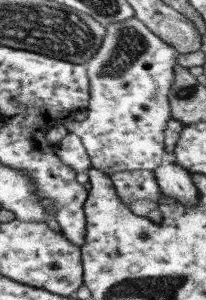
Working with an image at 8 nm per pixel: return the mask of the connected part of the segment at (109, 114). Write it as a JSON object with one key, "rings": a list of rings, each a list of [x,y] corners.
{"rings":[[[134,16],[121,23],[107,24],[100,48],[84,63],[88,77],[89,100],[87,116],[81,121],[64,124],[67,132],[75,133],[86,151],[90,167],[111,176],[119,171],[151,172],[159,164],[168,161],[170,155],[163,151],[163,129],[171,119],[167,91],[172,82],[172,69],[178,53],[155,37]]]}

